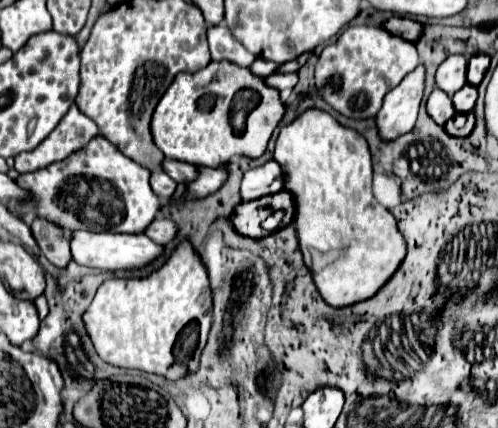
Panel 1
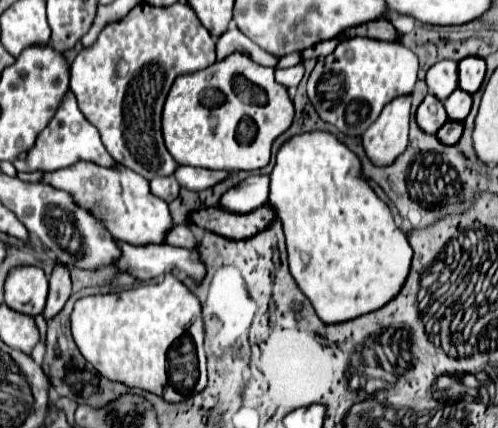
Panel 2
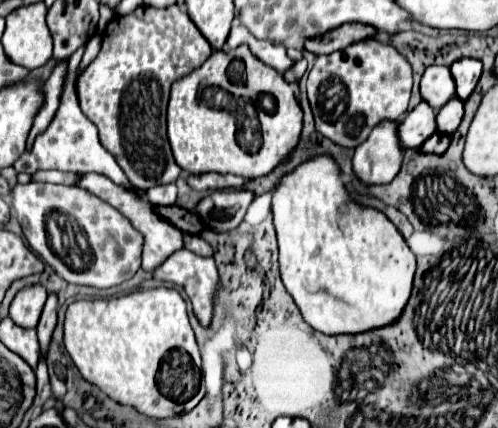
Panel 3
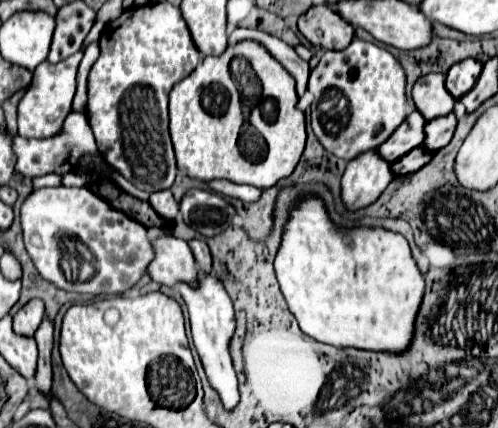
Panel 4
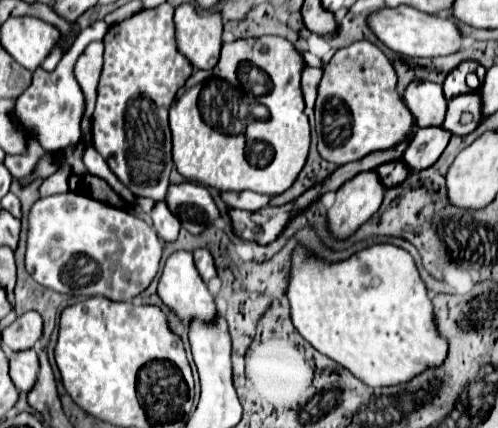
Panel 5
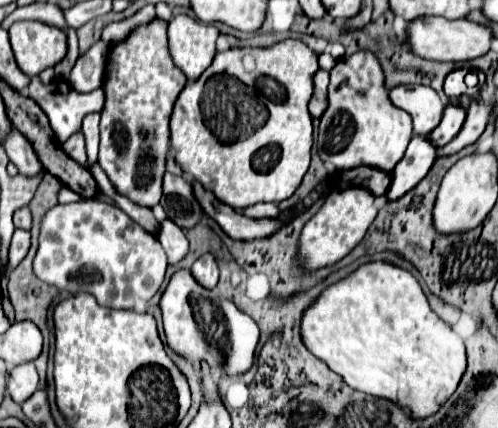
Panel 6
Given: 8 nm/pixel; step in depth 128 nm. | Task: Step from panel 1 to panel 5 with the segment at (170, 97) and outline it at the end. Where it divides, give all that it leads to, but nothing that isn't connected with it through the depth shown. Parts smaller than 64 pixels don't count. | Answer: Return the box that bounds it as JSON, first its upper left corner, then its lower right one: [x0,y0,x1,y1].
[170,36,310,196]

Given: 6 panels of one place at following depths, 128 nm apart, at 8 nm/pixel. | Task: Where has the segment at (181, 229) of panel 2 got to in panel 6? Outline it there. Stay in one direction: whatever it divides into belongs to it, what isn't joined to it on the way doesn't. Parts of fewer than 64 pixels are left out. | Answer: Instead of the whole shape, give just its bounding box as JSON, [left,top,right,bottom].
[192,254,218,290]

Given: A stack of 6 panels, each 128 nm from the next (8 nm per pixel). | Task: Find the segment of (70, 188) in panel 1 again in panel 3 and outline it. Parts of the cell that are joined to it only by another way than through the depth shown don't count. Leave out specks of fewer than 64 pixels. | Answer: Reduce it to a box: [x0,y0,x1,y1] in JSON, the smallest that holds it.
[78,174,184,272]

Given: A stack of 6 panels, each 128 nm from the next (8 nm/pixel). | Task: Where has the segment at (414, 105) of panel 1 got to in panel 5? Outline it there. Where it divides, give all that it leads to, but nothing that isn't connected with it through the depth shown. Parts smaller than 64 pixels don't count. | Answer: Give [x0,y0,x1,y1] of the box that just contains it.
[326,170,384,240]

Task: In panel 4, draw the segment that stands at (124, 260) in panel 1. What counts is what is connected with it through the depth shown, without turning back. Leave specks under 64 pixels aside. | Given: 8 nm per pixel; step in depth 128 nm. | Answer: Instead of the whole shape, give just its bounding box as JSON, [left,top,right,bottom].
[176,274,240,412]

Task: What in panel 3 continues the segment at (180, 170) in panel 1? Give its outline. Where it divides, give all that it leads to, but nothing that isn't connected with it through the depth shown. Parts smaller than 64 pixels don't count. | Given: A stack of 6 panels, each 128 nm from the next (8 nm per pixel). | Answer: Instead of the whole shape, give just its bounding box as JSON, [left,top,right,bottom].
[188,174,244,192]

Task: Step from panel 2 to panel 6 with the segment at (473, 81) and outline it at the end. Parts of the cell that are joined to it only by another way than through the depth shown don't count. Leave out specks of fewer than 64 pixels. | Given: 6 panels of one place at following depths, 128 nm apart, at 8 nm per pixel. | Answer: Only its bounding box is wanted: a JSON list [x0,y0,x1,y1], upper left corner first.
[444,68,474,98]

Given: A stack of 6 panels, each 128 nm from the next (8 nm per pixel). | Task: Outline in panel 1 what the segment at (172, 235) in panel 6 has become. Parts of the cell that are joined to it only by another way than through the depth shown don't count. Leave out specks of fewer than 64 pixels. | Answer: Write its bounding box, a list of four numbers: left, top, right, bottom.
[150,172,178,202]

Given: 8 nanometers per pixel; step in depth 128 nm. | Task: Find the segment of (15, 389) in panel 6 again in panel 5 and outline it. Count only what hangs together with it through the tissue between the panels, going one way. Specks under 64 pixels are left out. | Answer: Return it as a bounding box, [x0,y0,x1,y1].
[10,350,38,392]

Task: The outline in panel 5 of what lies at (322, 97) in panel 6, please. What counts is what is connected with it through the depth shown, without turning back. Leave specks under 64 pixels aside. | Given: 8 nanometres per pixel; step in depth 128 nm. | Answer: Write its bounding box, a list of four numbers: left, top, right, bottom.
[302,66,322,112]

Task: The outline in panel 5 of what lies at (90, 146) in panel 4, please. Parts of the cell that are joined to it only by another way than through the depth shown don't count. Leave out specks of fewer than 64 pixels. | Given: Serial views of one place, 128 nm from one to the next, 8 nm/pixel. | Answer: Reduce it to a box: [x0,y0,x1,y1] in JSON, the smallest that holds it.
[4,140,46,178]

